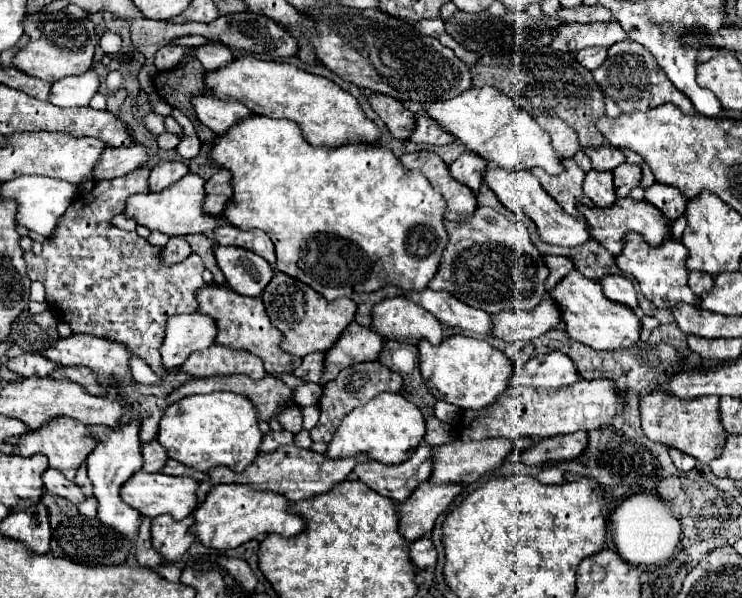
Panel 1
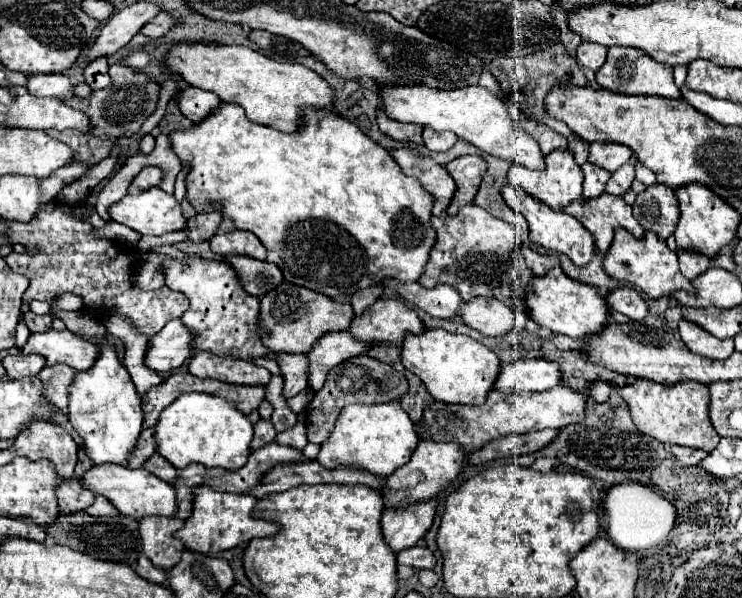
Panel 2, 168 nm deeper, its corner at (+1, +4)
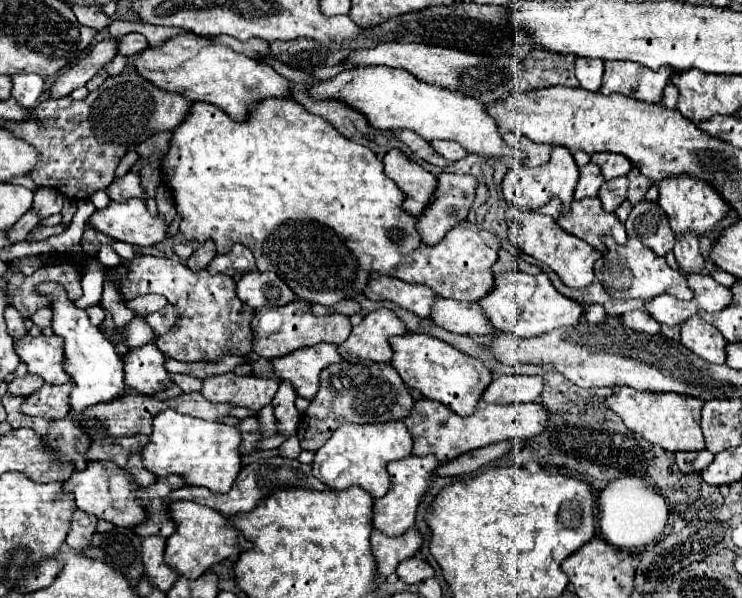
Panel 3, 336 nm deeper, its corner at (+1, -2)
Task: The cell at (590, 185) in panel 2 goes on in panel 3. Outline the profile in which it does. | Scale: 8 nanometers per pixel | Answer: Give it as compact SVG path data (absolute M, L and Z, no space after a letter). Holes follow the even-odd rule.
M587 163L585 167L579 169L579 183L575 187L575 199L585 199L585 197L597 197L597 191L601 183L605 183L601 169L595 163Z

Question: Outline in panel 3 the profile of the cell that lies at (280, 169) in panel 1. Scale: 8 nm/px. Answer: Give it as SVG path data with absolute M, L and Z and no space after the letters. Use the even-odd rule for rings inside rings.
M265 99L253 107L253 113L243 123L229 119L229 115L219 111L219 107L195 101L189 111L189 117L185 117L185 121L173 131L169 153L163 159L163 181L167 183L167 187L171 187L175 207L181 213L179 229L187 239L197 239L197 241L213 239L217 245L217 253L229 251L233 243L243 243L251 247L257 259L259 271L277 273L299 299L309 301L309 303L333 307L341 299L351 299L355 295L361 295L369 283L371 273L381 273L389 277L395 267L405 263L407 259L405 247L421 247L421 235L415 227L417 217L403 211L401 205L405 201L405 193L385 175L383 161L377 159L377 155L371 149L339 135L339 131L327 119L319 115L311 115L303 105L299 105L293 99Z

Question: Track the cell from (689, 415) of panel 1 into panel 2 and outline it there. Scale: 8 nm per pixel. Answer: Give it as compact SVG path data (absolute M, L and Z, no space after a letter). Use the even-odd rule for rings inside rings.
M631 379L619 395L629 407L633 423L645 435L655 437L661 443L685 445L693 449L711 451L719 437L713 433L713 425L709 421L709 389L697 381L681 381L675 385L653 383L647 379Z

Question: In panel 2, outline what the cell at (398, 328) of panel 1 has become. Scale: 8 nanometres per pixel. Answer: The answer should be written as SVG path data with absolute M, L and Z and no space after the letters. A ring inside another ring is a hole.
M377 299L363 315L355 317L349 333L353 339L371 343L401 345L405 333L423 333L425 327L417 313L397 299Z

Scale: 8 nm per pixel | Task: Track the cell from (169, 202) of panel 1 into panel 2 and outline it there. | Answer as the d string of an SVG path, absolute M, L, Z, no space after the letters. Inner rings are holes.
M151 187L139 195L125 195L119 203L109 207L109 215L113 221L141 235L163 235L187 227L181 205L159 187Z

